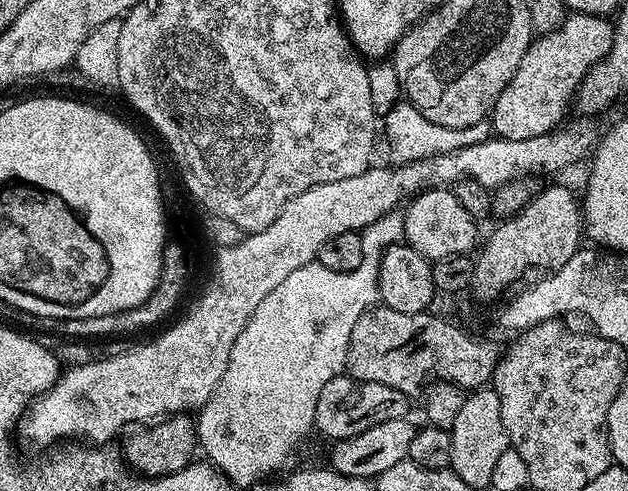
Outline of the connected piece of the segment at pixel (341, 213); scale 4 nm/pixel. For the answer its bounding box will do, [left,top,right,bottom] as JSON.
[16,119,600,447]

